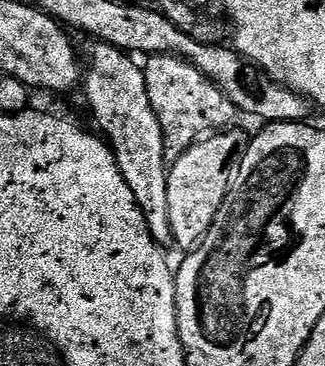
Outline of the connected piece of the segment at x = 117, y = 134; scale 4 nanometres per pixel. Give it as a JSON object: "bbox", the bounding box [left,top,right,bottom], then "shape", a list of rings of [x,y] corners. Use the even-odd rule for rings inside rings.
{"bbox":[83,43,173,247],"shape":[[[100,43],[90,44],[89,65],[87,61],[87,68],[83,73],[83,89],[85,85],[85,97],[89,100],[89,109],[93,112],[93,117],[97,120],[97,125],[102,129],[104,140],[107,142],[110,149],[113,150],[115,159],[119,163],[119,171],[123,171],[123,179],[127,179],[127,187],[131,187],[131,191],[135,195],[135,203],[139,203],[139,207],[143,211],[143,219],[147,219],[147,227],[151,231],[151,235],[156,239],[157,244],[162,247],[169,247],[173,245],[173,232],[171,231],[171,214],[167,207],[167,179],[169,178],[169,171],[167,168],[167,158],[165,155],[165,140],[163,139],[163,127],[159,123],[159,119],[155,115],[155,111],[151,107],[151,99],[147,95],[147,83],[145,82],[145,71],[140,64],[136,65],[134,58],[128,53],[122,53],[121,50],[116,49],[114,45],[102,45]]]}

